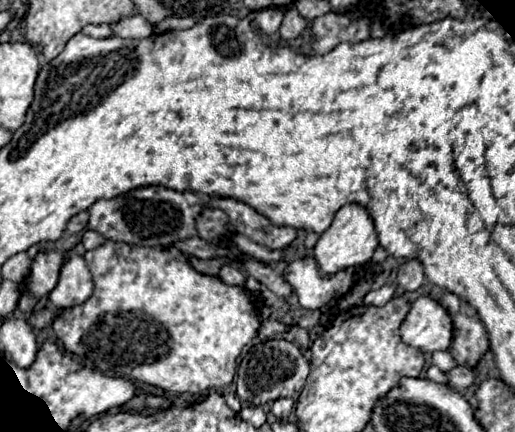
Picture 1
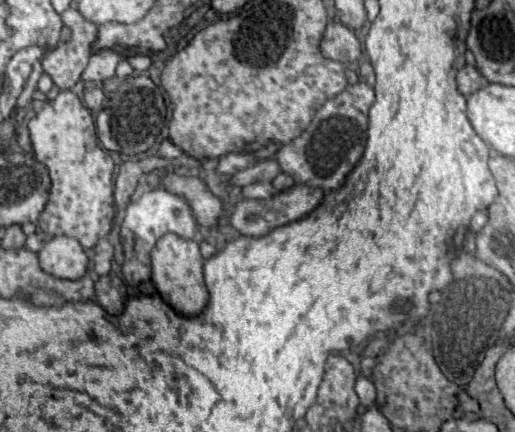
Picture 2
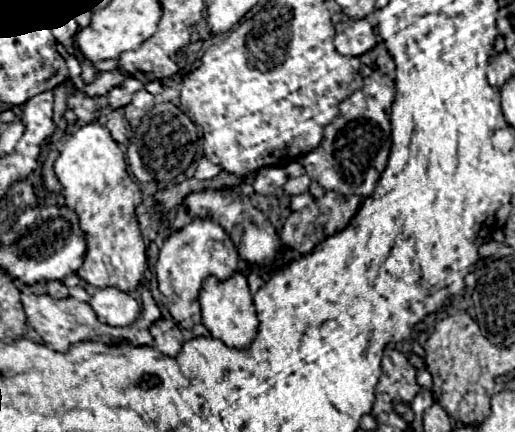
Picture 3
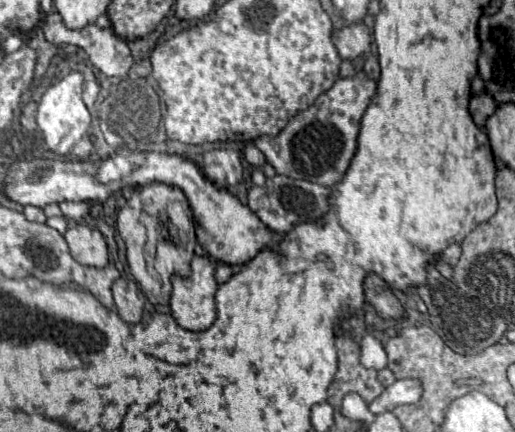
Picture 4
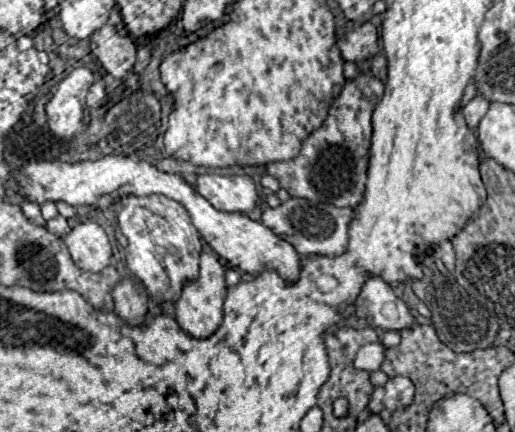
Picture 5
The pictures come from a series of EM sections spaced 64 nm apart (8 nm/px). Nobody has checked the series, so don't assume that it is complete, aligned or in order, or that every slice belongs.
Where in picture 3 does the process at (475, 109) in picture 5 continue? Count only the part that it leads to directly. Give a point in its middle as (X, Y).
(501, 66)

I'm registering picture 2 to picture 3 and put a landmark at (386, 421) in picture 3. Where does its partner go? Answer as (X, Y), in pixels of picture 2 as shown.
(324, 422)

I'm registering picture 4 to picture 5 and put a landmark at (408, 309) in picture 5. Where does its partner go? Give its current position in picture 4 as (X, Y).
(409, 307)

